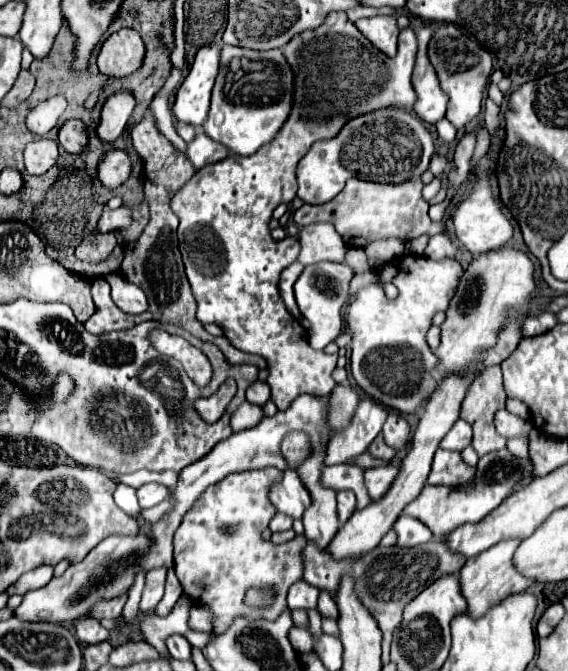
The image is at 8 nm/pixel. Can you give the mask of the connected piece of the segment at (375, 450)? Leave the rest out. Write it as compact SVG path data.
M382 433L370 443L370 449L368 449L368 451L370 451L372 457L380 457L380 459L386 459L386 461L390 461L390 459L396 455L396 451L384 443Z

